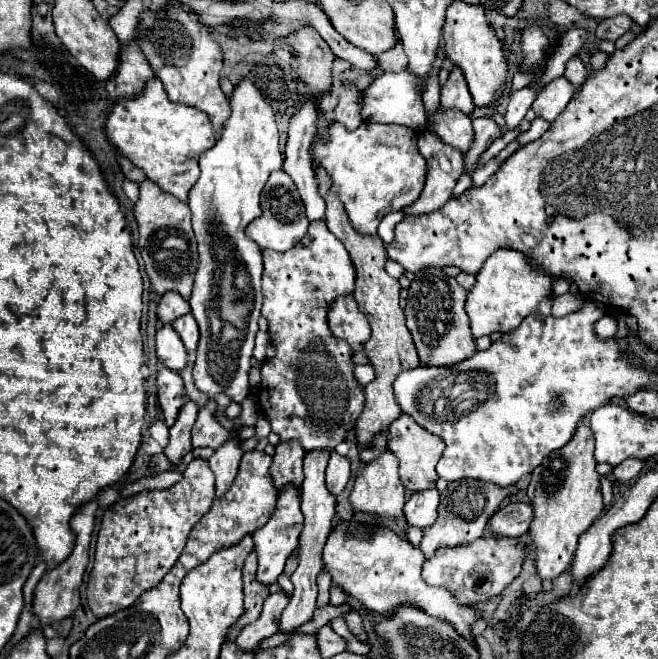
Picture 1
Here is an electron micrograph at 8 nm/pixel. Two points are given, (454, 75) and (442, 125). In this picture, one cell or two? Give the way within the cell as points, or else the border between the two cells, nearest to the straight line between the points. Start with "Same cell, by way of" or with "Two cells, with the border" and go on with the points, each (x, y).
Two cells, with the border (441, 107), (443, 107), (445, 110), (449, 108), (456, 108), (458, 111), (463, 112), (464, 115), (469, 115)

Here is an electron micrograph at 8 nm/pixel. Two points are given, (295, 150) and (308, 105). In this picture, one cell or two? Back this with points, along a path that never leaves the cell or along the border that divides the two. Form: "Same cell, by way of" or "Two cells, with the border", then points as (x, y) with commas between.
Same cell, by way of (295, 128)

